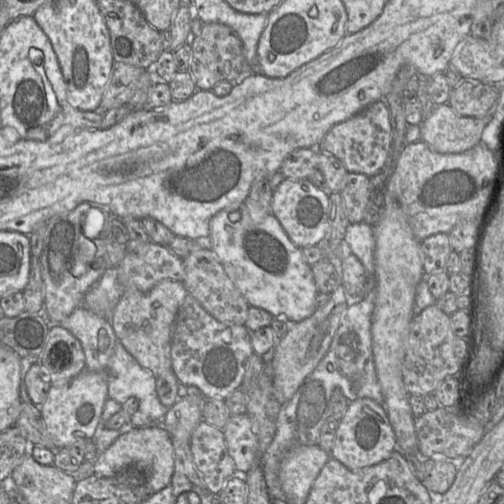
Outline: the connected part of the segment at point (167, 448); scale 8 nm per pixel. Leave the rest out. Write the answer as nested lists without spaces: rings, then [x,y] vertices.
[[[163,426],[133,427],[97,456],[94,460],[94,475],[113,477],[127,468],[137,468],[145,475],[146,495],[151,495],[171,484],[174,464],[171,436]]]

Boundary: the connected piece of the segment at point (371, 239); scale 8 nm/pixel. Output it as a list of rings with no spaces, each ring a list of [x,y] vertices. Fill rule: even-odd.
[[[350,223],[346,228],[345,247],[363,264],[369,276],[375,276],[375,237],[373,226],[366,223]]]

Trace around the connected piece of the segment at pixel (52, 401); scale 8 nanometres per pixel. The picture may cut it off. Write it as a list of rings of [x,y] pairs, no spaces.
[[[84,369],[70,380],[54,382],[40,406],[40,412],[55,448],[68,447],[79,440],[92,440],[108,398],[107,372]]]

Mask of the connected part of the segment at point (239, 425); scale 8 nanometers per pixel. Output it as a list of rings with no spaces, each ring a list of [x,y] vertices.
[[[248,414],[231,415],[223,428],[223,434],[236,469],[247,473],[258,451],[258,439]]]

